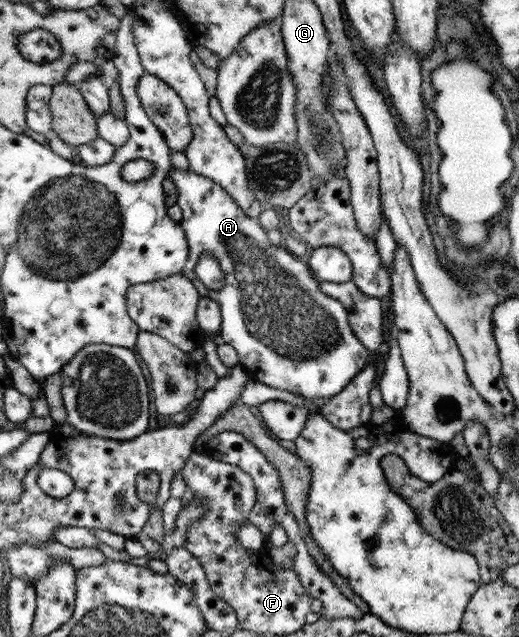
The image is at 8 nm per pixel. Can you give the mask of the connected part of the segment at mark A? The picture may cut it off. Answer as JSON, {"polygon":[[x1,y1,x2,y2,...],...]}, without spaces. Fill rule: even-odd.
{"polygon":[[178,168,176,170,171,170,168,177,171,178,171,181,173,181,178,191,178,200,176,201,176,204,181,207,183,215,182,220,179,223,182,224,182,227,186,232,189,243,188,246,190,247,189,259,187,259,186,266,181,272,195,283,195,287,198,288,201,297,210,297,219,302,222,313,220,341,231,344,231,347,236,349,240,359,240,364,247,370,250,379,268,385,269,387,273,387,278,390,285,390,318,402,331,399,334,395,343,391,346,386,349,386,355,375,357,375,368,363,367,357,369,357,370,350,368,350,365,345,359,341,359,338,351,329,349,312,346,310,343,303,341,303,338,299,328,296,322,291,322,289,319,289,319,283,313,279,313,275,311,275,309,267,305,265,305,261,301,263,295,255,291,255,291,253,289,253,289,250,285,251,285,249,281,249,281,245,279,247,271,245,271,243,269,243,269,239,267,239,267,233,265,233,265,228,262,224,260,224,255,218,249,218,243,210,239,208,239,205,237,205,233,198,231,198,231,195,225,192,225,190,223,190,218,183,215,183,214,180,209,179,207,176,199,175,197,172,192,172,191,170,183,171],[204,251,206,251,206,253,210,253,215,260,219,260,219,266,221,266,221,271,224,273,224,284,220,290,215,291,210,287,207,287,196,274,195,266,199,263,199,258,201,258]]}

